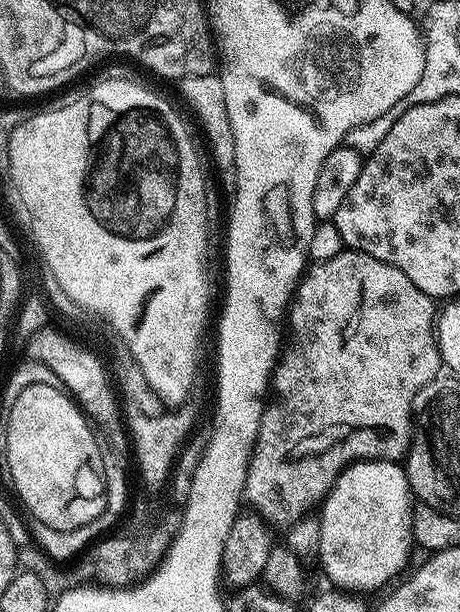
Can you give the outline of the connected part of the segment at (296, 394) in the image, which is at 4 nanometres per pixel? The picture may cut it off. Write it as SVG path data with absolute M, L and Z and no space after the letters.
M343 248L336 259L328 259L328 263L314 263L307 268L298 283L294 300L288 310L288 340L280 353L280 360L272 374L272 393L279 397L275 405L267 404L262 411L262 425L258 428L258 440L254 443L254 451L250 454L244 497L251 501L253 510L271 526L289 527L294 521L307 514L311 508L321 506L327 493L333 489L336 479L355 461L397 461L405 458L410 449L412 436L412 414L410 405L416 395L429 381L439 376L443 368L442 357L438 354L436 342L436 301L424 295L404 271L384 263L380 259L372 259L372 255L361 253L355 249Z

